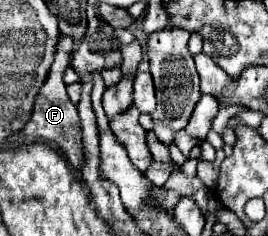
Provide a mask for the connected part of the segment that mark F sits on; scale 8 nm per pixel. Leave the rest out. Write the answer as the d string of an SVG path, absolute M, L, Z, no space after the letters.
M62 35L60 41L58 41L56 59L54 59L54 63L52 63L48 81L42 85L42 89L40 89L40 93L38 93L38 97L36 97L36 103L34 103L34 109L32 109L32 117L30 117L30 121L26 123L24 133L30 135L30 137L40 137L40 139L44 139L44 141L54 141L54 143L64 151L64 155L68 157L68 161L70 161L74 167L80 167L80 165L82 165L80 121L78 121L76 105L70 101L70 97L68 97L68 93L66 93L66 85L64 85L64 81L62 81L64 71L66 71L66 67L70 65L70 59L72 59L72 51L74 51L74 41L72 41L72 37Z

